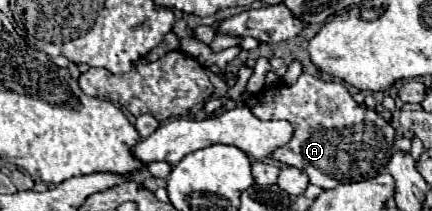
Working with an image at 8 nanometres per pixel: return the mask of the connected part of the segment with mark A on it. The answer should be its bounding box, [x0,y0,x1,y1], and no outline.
[251,74,395,190]

